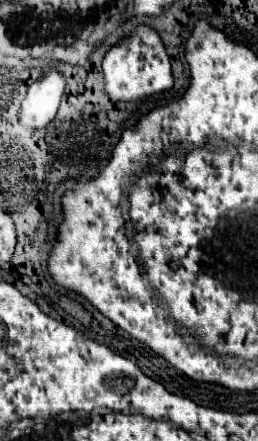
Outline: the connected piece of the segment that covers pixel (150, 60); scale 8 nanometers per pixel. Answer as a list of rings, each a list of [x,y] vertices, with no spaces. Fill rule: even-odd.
[[[136,27],[136,31],[130,37],[114,45],[106,53],[102,67],[104,67],[104,93],[110,97],[112,103],[144,99],[154,93],[168,91],[174,83],[170,73],[170,59],[160,41],[160,35],[150,27]]]

